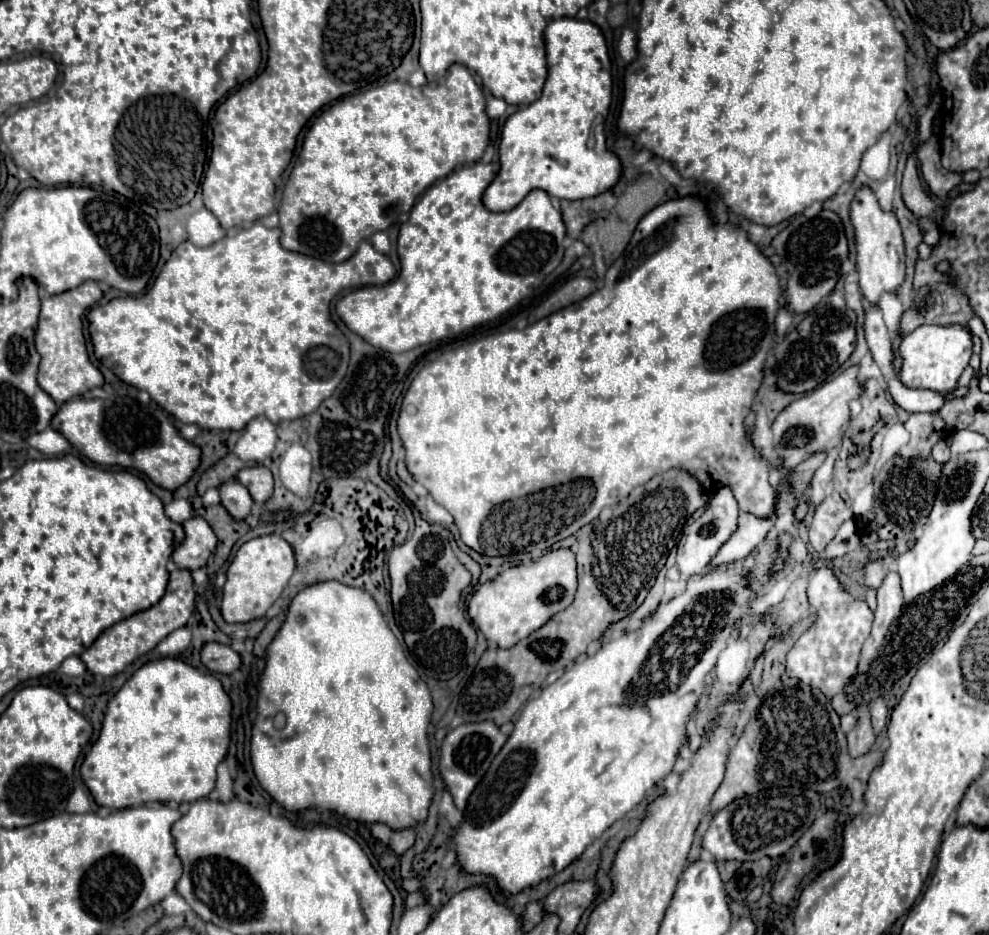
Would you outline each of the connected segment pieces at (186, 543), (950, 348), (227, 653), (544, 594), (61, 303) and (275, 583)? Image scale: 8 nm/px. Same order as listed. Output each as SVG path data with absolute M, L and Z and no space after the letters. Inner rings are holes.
M193 516L183 522L185 538L179 548L173 550L173 560L179 568L197 570L207 564L211 552L217 546L217 536L213 534L211 526L205 518Z
M919 326L911 334L903 336L901 346L901 372L899 378L907 388L927 388L935 392L947 392L957 386L959 376L969 364L971 332L963 326Z
M209 642L203 646L201 650L201 662L213 670L213 672L221 672L221 674L231 674L239 668L241 658L235 650L231 650L225 644L217 644L217 642Z
M563 548L553 550L531 564L509 568L473 592L467 606L469 618L483 632L487 642L497 644L499 648L511 648L573 602L577 590L575 568L575 554Z
M87 280L73 290L47 296L41 300L41 312L35 330L35 346L41 354L37 382L43 390L47 390L47 394L51 394L57 406L67 402L67 398L77 398L85 390L103 384L103 374L91 364L87 356L85 338L81 330L83 314L99 300L101 300L101 288L93 280Z
M269 534L245 542L237 550L233 562L225 572L227 582L223 584L223 594L221 594L223 620L231 624L245 624L255 618L263 618L267 608L271 608L273 602L281 596L293 570L295 570L293 548L281 536Z

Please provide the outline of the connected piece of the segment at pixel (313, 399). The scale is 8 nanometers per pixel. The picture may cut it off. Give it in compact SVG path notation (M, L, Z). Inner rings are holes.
M253 224L251 228L239 230L235 236L223 236L221 240L217 240L215 244L211 244L207 248L193 246L189 240L181 242L173 250L171 258L165 262L163 270L159 272L153 286L145 294L115 298L115 300L107 302L105 306L97 306L95 310L91 310L87 314L91 342L95 336L93 348L97 352L97 360L103 366L111 368L113 374L117 378L121 378L123 382L127 382L139 390L149 392L149 396L163 410L167 410L171 416L175 416L179 422L197 424L201 430L241 430L251 418L257 418L257 416L265 416L273 424L277 424L281 420L295 420L295 418L301 418L305 414L311 414L311 410L317 410L319 404L333 394L335 386L339 386L339 382L343 380L343 374L347 370L347 362L349 362L349 342L329 316L331 300L339 292L349 290L349 288L387 284L389 280L393 280L395 268L393 268L391 260L385 254L377 252L367 240L363 240L359 244L357 252L349 260L339 262L339 264L329 264L329 262L323 262L319 258L311 258L311 256L305 256L299 252L285 250L279 244L279 238L281 238L279 228L265 228L263 224Z

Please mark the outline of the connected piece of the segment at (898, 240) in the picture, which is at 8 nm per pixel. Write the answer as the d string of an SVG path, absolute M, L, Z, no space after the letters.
M861 186L851 200L851 224L855 228L855 246L857 246L857 272L859 288L867 302L877 304L883 292L893 292L903 284L905 278L905 250L901 226L895 214L883 210L877 202L875 192L869 186Z

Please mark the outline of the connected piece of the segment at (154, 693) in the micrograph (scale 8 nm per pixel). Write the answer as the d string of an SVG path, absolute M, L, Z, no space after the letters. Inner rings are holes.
M161 658L161 660L147 662L123 684L123 688L107 704L101 734L99 734L97 742L91 746L91 750L85 754L85 760L81 764L81 778L87 784L95 802L99 806L107 806L107 808L127 808L127 806L147 804L147 802L177 802L177 804L181 804L181 802L195 802L199 798L207 798L209 792L215 788L215 768L225 758L227 748L229 748L229 728L231 728L231 700L215 676L201 674L193 666L189 666L181 660L175 660L175 658Z

